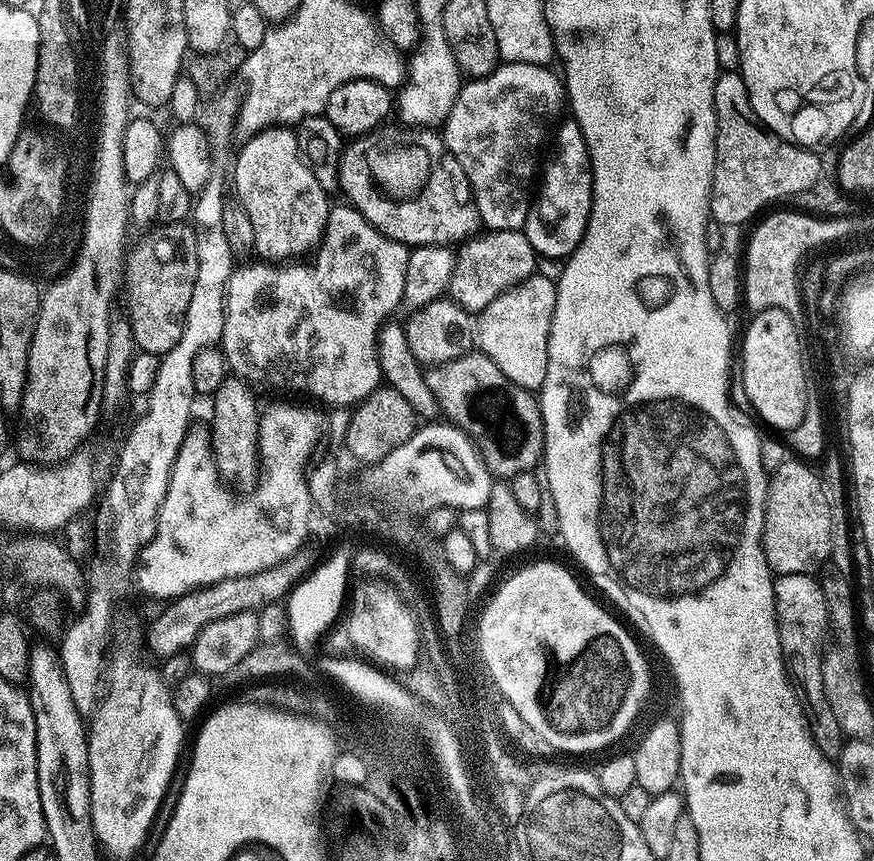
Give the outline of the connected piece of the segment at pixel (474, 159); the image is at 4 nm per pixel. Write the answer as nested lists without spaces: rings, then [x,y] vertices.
[[[501,63],[489,76],[469,79],[461,87],[450,114],[444,119],[442,135],[445,149],[456,159],[458,166],[462,166],[470,182],[472,200],[476,203],[481,225],[485,229],[523,229],[528,220],[528,211],[534,207],[534,181],[538,176],[536,159],[540,156],[544,139],[547,136],[549,139],[554,121],[561,115],[560,107],[563,109],[566,104],[566,89],[561,77],[557,73],[555,76],[551,70],[551,67],[542,65]]]

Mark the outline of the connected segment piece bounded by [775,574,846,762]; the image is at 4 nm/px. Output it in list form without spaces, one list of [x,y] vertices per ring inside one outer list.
[[[784,575],[775,579],[775,610],[777,624],[779,626],[780,645],[785,668],[788,671],[789,679],[792,680],[796,690],[796,696],[807,714],[808,724],[811,726],[812,737],[822,754],[830,761],[837,761],[846,740],[838,726],[838,720],[834,717],[834,712],[830,709],[830,704],[826,700],[825,686],[822,685],[822,668],[824,642],[822,638],[827,631],[828,604],[825,602],[823,587],[813,575]]]

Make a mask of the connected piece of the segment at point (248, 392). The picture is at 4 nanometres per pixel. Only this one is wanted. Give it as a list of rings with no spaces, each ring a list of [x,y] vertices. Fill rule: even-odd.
[[[229,378],[218,386],[215,396],[211,397],[212,404],[212,444],[210,440],[210,453],[216,461],[216,471],[221,481],[233,484],[242,494],[255,492],[256,485],[262,476],[262,453],[260,451],[260,418],[261,409],[256,409],[257,393],[242,380]]]

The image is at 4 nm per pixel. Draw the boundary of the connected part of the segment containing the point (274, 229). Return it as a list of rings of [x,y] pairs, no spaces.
[[[288,126],[263,128],[262,131],[247,137],[243,143],[236,152],[234,196],[242,206],[246,206],[246,214],[250,214],[250,222],[254,226],[255,255],[260,255],[259,259],[264,262],[288,262],[293,258],[303,257],[300,256],[303,252],[311,253],[324,236],[330,196],[318,182],[318,178],[314,178],[310,166],[300,155],[295,131]]]

